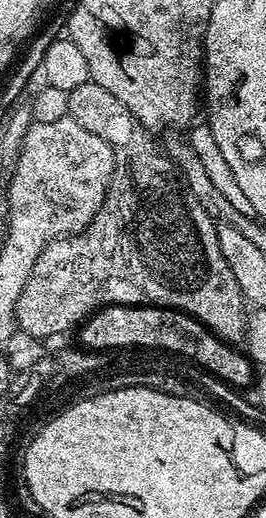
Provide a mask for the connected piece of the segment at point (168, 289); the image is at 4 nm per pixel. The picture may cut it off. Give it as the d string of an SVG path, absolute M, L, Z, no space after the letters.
M89 82L78 86L78 90L69 92L68 115L72 117L74 122L78 122L78 126L90 130L90 134L98 134L98 138L102 138L102 142L106 142L112 147L116 163L114 174L108 187L108 196L104 199L104 205L100 207L98 214L87 228L74 236L52 240L42 250L42 254L38 254L38 262L34 262L34 270L18 298L16 323L19 331L30 334L41 342L48 342L51 336L60 336L63 332L70 331L72 327L73 331L99 308L105 308L111 304L156 304L160 308L177 308L179 312L190 314L195 320L202 322L202 326L206 326L218 338L222 338L228 344L239 345L243 341L246 327L244 295L238 282L234 282L234 273L230 271L230 266L226 266L226 258L222 258L222 250L218 246L218 234L216 233L217 221L210 219L206 210L202 210L202 206L198 206L198 198L194 198L194 194L190 194L188 185L184 183L184 178L180 174L180 169L176 167L176 163L162 151L161 145L157 141L156 144L152 141L153 133L145 128L142 122L138 122L138 118L134 118L134 114L130 114L130 110L126 110L126 106L122 106L122 102L118 102L118 98L114 98L114 94L110 94L110 90L102 90L102 86Z

